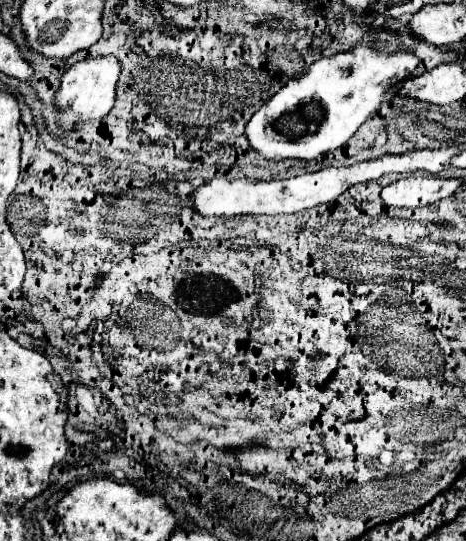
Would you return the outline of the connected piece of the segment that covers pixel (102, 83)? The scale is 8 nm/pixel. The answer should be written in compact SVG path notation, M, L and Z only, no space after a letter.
M99 57L99 59L77 61L63 73L61 85L53 95L53 105L61 109L61 115L57 119L57 125L61 127L61 131L65 133L75 131L79 123L95 121L109 113L109 109L115 103L115 87L117 87L119 71L121 67L115 57L105 57L105 59Z

